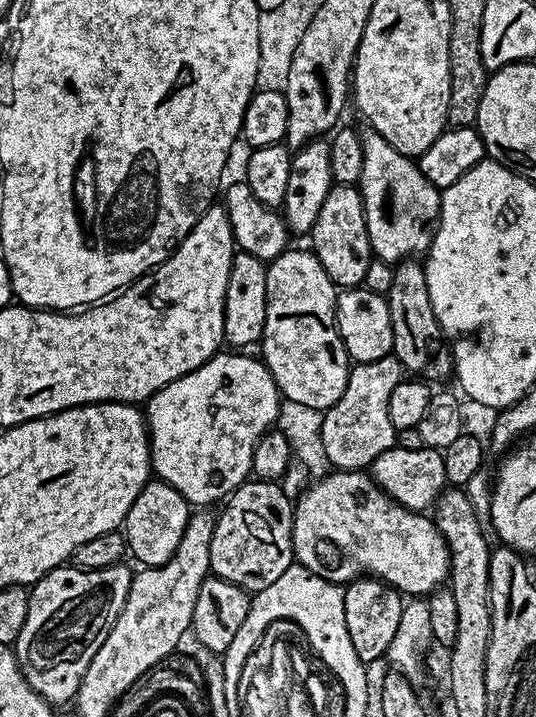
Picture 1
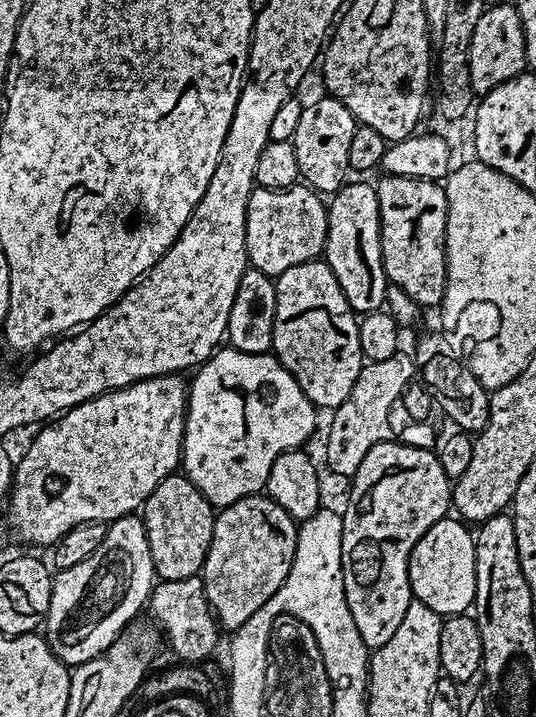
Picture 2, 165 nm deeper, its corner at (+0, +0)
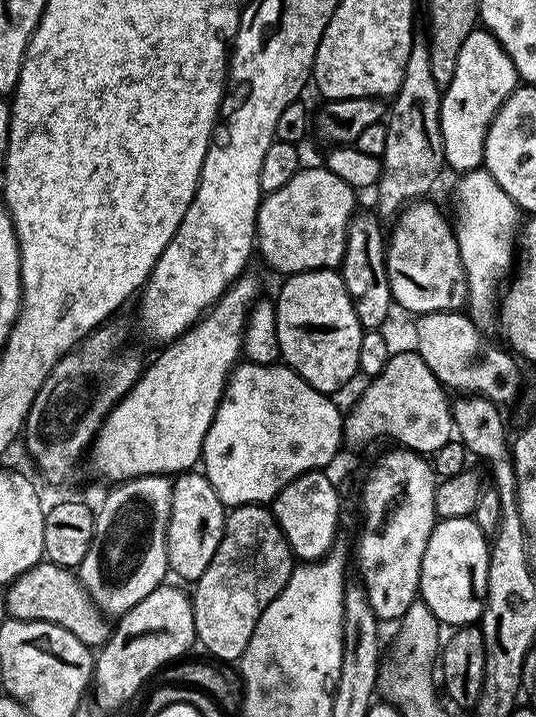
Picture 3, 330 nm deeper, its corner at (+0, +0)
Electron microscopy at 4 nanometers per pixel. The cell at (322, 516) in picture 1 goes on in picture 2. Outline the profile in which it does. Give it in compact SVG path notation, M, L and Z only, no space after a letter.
M456 518L434 522L428 533L414 546L408 556L408 577L412 583L412 595L436 611L442 618L467 613L476 602L476 541L468 533L469 525Z

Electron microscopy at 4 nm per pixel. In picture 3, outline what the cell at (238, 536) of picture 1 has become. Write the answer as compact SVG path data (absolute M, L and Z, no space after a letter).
M241 504L233 508L224 517L224 533L222 542L218 542L218 550L214 550L214 558L210 558L210 566L206 566L206 574L194 582L196 589L191 589L192 609L194 610L194 630L199 647L209 652L211 659L239 661L250 642L250 634L254 634L254 626L258 626L258 618L278 598L278 594L286 586L294 567L292 548L278 526L271 507L263 504Z

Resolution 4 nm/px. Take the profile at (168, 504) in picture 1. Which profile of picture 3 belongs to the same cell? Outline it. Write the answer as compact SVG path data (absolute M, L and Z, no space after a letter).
M189 470L179 473L172 480L172 497L166 506L166 554L171 575L181 576L188 582L195 582L206 574L218 542L222 542L226 506L218 498L214 486L199 471Z

